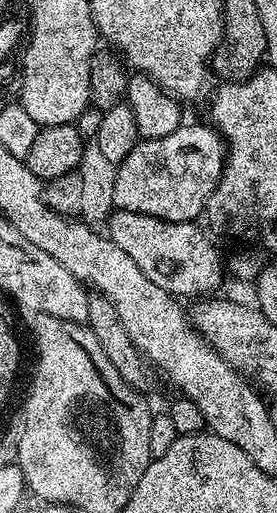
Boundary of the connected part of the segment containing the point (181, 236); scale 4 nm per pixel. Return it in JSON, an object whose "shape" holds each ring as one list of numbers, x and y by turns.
{"shape":[[117,209,113,213,107,229,108,238,128,253,133,263,158,288,176,298,185,299,213,290,225,277,222,257,220,259,216,247,207,237,208,232,197,227,196,222,165,222,161,218,129,210]]}

